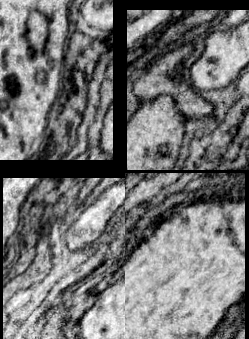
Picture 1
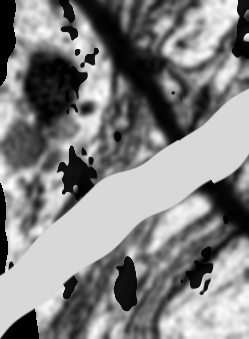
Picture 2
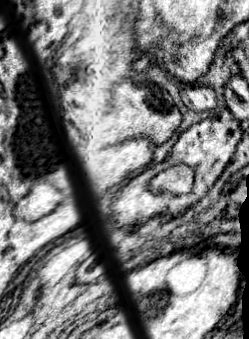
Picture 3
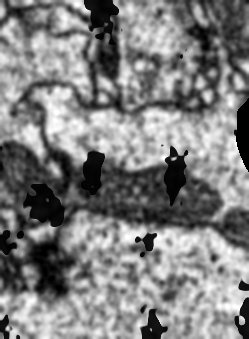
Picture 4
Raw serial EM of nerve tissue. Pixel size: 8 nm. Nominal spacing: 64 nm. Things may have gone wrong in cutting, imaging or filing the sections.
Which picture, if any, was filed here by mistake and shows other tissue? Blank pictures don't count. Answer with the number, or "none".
4

